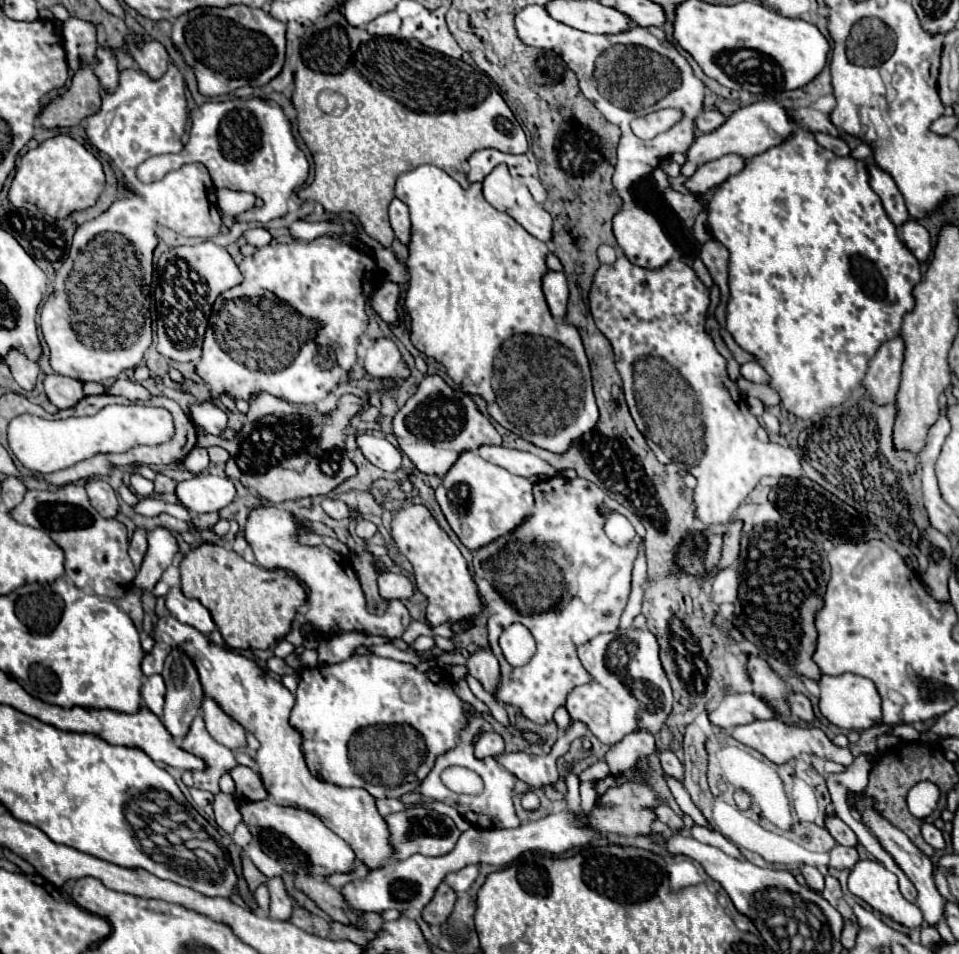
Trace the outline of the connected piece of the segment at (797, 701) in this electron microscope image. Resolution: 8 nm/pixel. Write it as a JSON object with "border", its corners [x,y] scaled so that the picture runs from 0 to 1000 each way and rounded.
{"border":[[[822,726],[822,737],[824,737],[824,745],[830,745],[830,752],[838,758],[847,758],[849,747],[847,747],[847,739],[843,735],[843,731],[838,731],[836,726]]]}

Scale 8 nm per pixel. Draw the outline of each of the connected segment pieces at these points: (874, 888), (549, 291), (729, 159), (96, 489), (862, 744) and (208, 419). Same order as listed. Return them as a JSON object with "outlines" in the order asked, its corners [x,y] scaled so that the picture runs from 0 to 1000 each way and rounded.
{"outlines":[[[[895,903],[891,907],[891,911],[886,913],[884,919],[884,932],[886,936],[891,936],[893,940],[901,942],[911,955],[918,955],[920,959],[928,961],[930,965],[945,970],[947,974],[957,974],[964,965],[961,965],[961,955],[957,953],[955,947],[949,947],[941,940],[941,936],[936,934],[936,919],[932,915],[928,915],[920,905],[916,903]]],[[[571,284],[565,295],[565,303],[569,309],[569,318],[574,322],[574,328],[580,336],[586,336],[590,330],[590,318],[592,318],[592,299],[588,286]]],[[[755,162],[751,167],[738,169],[732,175],[726,177],[726,181],[717,188],[715,196],[726,202],[726,204],[734,204],[740,196],[755,192],[759,186],[772,181],[776,177],[780,167],[776,167],[774,162]]],[[[92,502],[88,506],[90,515],[92,515],[92,523],[94,527],[108,540],[108,542],[121,542],[123,538],[123,521],[121,515],[108,504],[108,502]]],[[[917,758],[913,762],[909,762],[909,764],[905,764],[905,766],[899,766],[899,770],[897,770],[897,775],[893,777],[893,779],[886,779],[884,781],[884,785],[888,787],[888,791],[891,794],[895,794],[895,791],[903,791],[903,789],[911,789],[913,787],[913,781],[911,781],[911,775],[916,773],[916,770],[920,770],[922,768],[929,768],[930,763],[922,758]]],[[[223,420],[200,422],[198,425],[198,439],[204,448],[209,448],[221,456],[229,456],[238,445],[238,433],[231,427],[227,427]]]]}

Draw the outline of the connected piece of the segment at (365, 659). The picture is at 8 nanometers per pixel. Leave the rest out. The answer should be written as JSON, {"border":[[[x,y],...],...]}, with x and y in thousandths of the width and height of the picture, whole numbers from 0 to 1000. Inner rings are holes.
{"border":[[[369,687],[357,695],[348,695],[348,697],[330,697],[330,699],[319,699],[311,705],[311,724],[309,724],[309,739],[304,743],[304,749],[302,749],[302,760],[307,764],[313,766],[315,770],[315,787],[317,787],[317,794],[319,794],[319,800],[323,804],[325,810],[334,812],[338,819],[346,821],[346,823],[352,823],[352,825],[377,825],[382,827],[388,835],[396,838],[396,835],[403,835],[403,831],[407,827],[413,827],[417,823],[436,823],[450,806],[453,802],[453,796],[461,789],[465,789],[469,783],[475,783],[478,779],[478,768],[488,760],[488,749],[484,745],[484,739],[482,739],[482,733],[473,726],[473,716],[471,716],[471,710],[467,712],[465,708],[461,708],[459,703],[436,703],[432,697],[428,695],[417,695],[417,693],[411,693],[411,691],[403,691],[403,689],[392,689],[392,687]],[[428,712],[430,716],[430,731],[428,733],[421,733],[419,731],[419,718],[421,714]]]}

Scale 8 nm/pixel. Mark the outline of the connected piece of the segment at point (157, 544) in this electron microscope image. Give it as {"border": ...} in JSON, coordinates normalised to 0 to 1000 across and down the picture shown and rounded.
{"border":[[[161,552],[154,559],[154,578],[140,613],[146,617],[158,617],[169,605],[171,596],[179,590],[181,580],[186,580],[186,567],[179,557],[173,552]]]}

